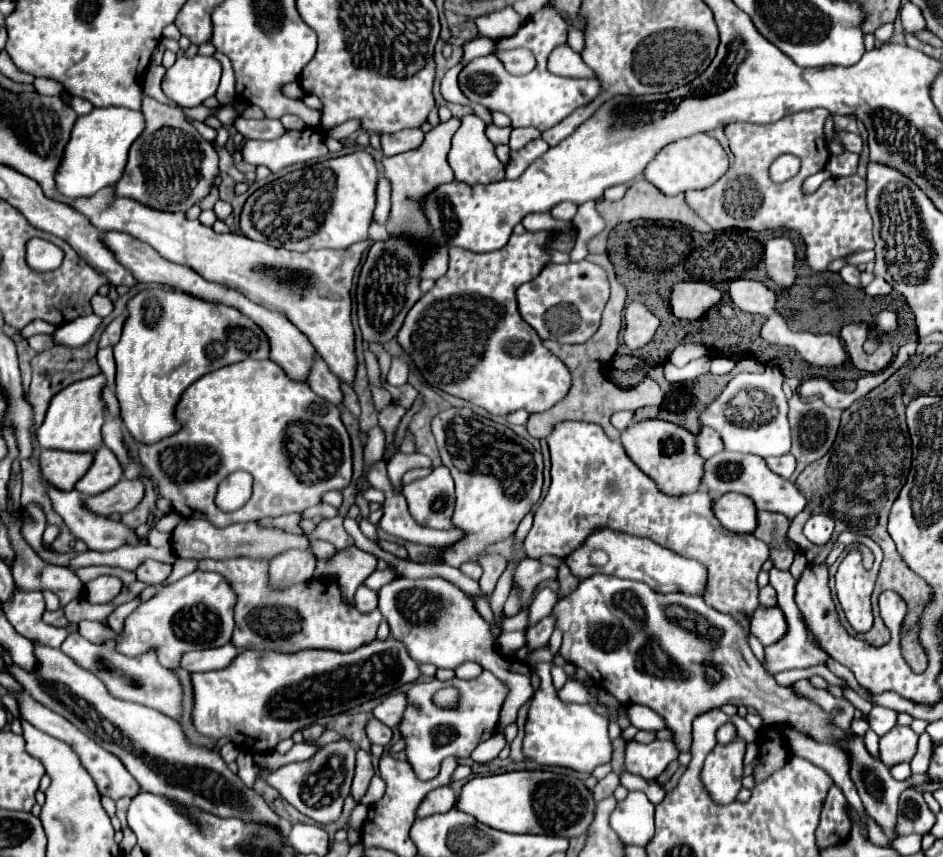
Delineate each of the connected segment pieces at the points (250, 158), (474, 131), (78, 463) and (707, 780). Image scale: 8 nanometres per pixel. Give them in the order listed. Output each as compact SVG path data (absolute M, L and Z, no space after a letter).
M305 128L301 132L291 130L285 136L271 142L247 140L241 150L245 162L255 166L263 164L271 172L279 172L285 166L301 164L311 158L327 156L327 152L329 150L325 148L323 134L313 128Z
M469 114L461 120L461 128L453 136L453 146L451 146L447 160L449 160L449 166L453 168L455 180L465 182L465 184L499 182L503 176L503 168L505 168L499 162L499 158L495 156L495 146L491 144L491 140L485 134L485 122L475 114Z
M43 450L39 464L43 478L63 490L73 490L77 480L87 472L93 462L94 452L67 452Z
M743 738L717 744L705 760L701 780L717 804L733 802L741 790L745 746L747 742Z

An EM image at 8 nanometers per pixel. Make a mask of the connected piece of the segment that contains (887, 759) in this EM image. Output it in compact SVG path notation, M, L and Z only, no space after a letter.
M893 728L889 734L881 738L879 744L879 760L885 766L895 766L901 762L911 762L917 752L917 734L911 728Z

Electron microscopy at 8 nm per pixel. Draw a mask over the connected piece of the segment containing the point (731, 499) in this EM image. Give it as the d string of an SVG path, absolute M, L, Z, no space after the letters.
M723 494L713 502L713 512L719 522L737 534L753 532L757 528L757 508L743 494Z

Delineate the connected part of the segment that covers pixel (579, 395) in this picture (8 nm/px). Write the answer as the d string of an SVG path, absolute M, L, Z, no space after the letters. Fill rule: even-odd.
M589 254L587 256L589 262L593 264L599 264L601 268L605 268L605 272L609 274L609 282L611 282L611 298L607 302L607 310L603 312L603 318L601 318L601 324L599 324L599 330L583 344L557 344L557 342L551 342L551 340L545 340L545 346L555 354L559 356L569 368L571 368L571 374L573 374L573 386L567 394L567 398L563 398L563 402L555 404L549 412L543 412L543 414L533 414L527 422L527 430L531 436L535 438L545 438L553 424L555 422L561 422L561 420L585 420L585 422L595 422L599 426L603 426L605 434L611 438L611 440L619 440L619 432L617 428L613 428L611 424L611 412L619 412L619 410L637 410L637 408L643 408L643 406L653 406L655 404L655 392L659 392L659 384L653 382L653 380L643 380L641 384L633 386L633 388L619 388L615 386L609 378L603 376L603 366L607 366L611 362L611 358L615 356L617 352L617 346L619 346L619 330L621 330L621 314L623 314L623 308L625 308L625 298L627 298L627 290L623 284L617 282L615 278L615 270L613 270L613 264L609 262L609 258L605 254ZM589 394L589 410L583 408L583 398Z

